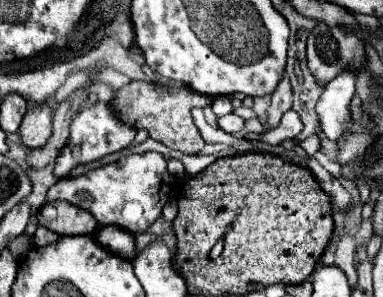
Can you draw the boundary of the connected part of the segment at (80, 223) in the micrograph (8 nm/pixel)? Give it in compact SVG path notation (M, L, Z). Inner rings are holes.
M54 202L56 208L56 218L54 220L44 220L38 216L38 224L60 234L60 236L76 236L76 234L92 234L96 232L98 224L92 218L90 212L80 210L76 206L70 206L68 202Z

